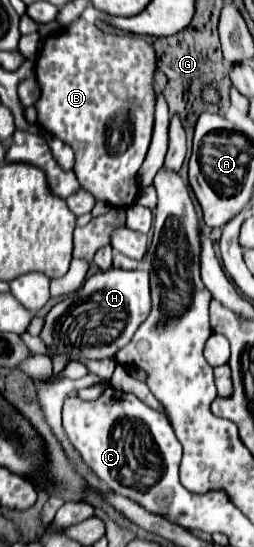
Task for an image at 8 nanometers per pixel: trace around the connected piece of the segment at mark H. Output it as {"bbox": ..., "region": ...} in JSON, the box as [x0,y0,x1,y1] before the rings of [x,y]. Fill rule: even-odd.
{"bbox":[40,269,150,363],"region":[[[110,269],[94,273],[84,285],[70,297],[58,301],[46,315],[40,339],[46,343],[46,357],[54,359],[54,353],[64,353],[68,363],[76,361],[76,351],[86,359],[114,357],[134,335],[136,327],[148,317],[150,291],[146,271],[122,271]]]}

